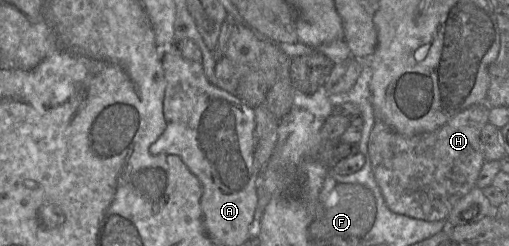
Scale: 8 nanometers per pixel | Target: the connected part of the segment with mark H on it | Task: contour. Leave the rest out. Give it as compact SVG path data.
M478 103L459 112L444 125L432 132L405 136L397 133L380 120L376 120L368 141L371 168L387 207L394 213L428 222L445 221L455 203L476 185L485 159L481 149L480 135L488 123L489 110L486 103Z

